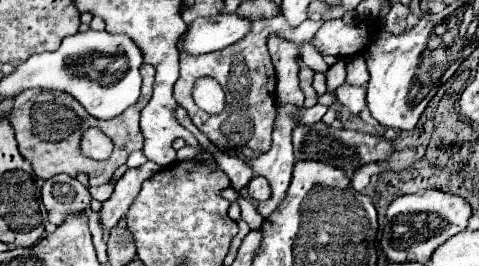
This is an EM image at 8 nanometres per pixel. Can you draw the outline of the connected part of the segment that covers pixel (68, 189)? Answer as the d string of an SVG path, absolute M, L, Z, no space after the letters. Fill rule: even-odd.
M55 176L41 186L41 200L51 226L63 222L65 214L89 208L89 190L73 176Z

